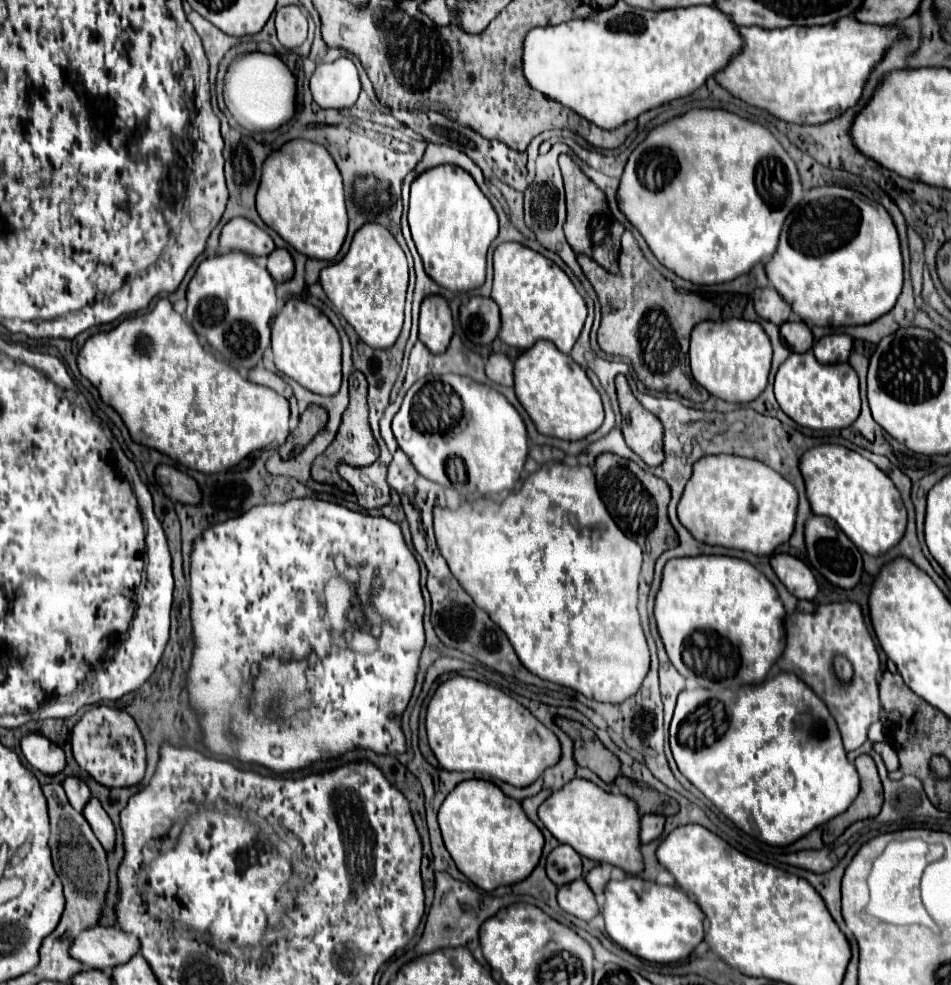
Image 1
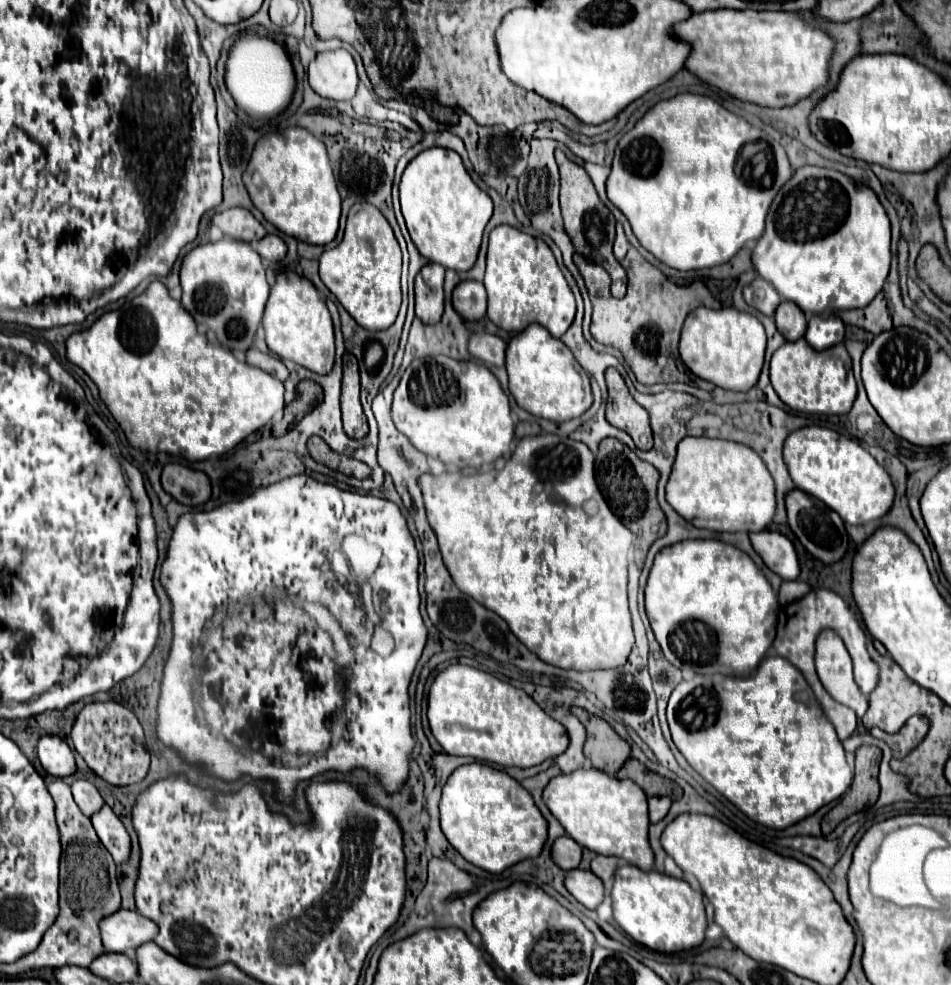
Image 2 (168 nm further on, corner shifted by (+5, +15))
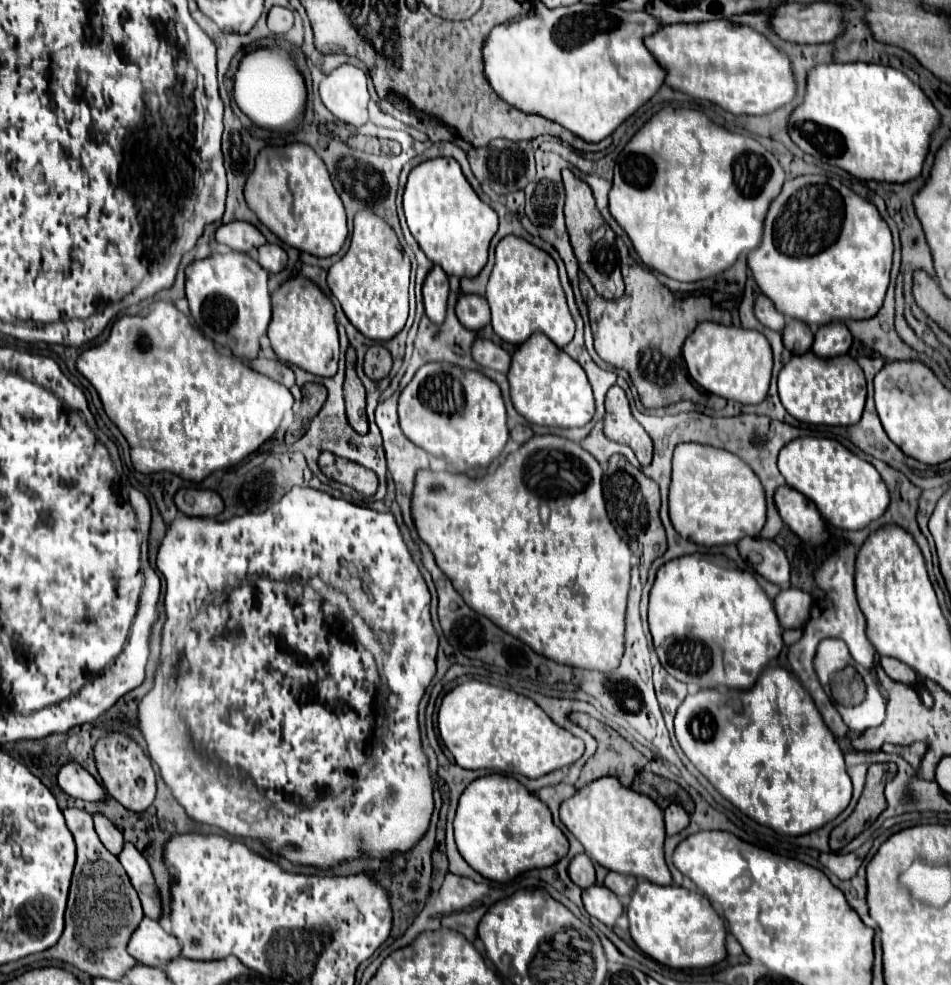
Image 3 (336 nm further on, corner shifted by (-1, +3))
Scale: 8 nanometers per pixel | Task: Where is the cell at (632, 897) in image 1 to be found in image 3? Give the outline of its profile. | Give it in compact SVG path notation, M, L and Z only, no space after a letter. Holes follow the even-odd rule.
M640 881L626 909L630 935L654 961L672 969L702 969L726 959L726 927L712 903L684 887L662 887Z

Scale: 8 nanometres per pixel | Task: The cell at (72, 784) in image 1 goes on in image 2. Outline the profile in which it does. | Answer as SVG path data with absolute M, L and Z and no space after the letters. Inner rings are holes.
M76 779L70 787L72 787L72 795L74 795L76 805L82 809L82 813L86 817L90 817L92 813L96 813L104 805L104 799L100 797L98 789L90 781Z

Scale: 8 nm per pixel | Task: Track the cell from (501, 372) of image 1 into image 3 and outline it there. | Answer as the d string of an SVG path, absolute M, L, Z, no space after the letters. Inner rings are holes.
M478 337L472 347L472 357L478 365L500 371L500 373L508 373L510 369L510 355L500 345L492 343L490 339Z

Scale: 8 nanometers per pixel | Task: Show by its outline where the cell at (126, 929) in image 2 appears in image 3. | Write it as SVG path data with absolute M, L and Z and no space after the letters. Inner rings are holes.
M144 917L128 945L128 953L136 957L142 965L160 969L166 969L166 961L178 957L180 951L182 945L178 943L178 939L172 933L164 931L158 921L148 917Z

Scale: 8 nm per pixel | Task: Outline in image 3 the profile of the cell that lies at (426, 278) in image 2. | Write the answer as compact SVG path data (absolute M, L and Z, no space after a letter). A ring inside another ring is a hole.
M434 265L430 269L430 273L424 279L424 287L422 287L422 295L424 295L424 307L426 307L426 315L430 317L430 321L434 323L442 323L444 315L446 315L446 299L448 299L448 277L442 271L440 265Z

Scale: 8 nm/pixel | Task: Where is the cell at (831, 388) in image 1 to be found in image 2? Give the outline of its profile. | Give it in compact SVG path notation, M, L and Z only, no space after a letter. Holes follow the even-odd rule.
M804 339L784 343L774 351L770 361L770 381L778 397L794 411L842 415L852 409L856 399L856 379L852 373L852 361L844 345L816 351Z

